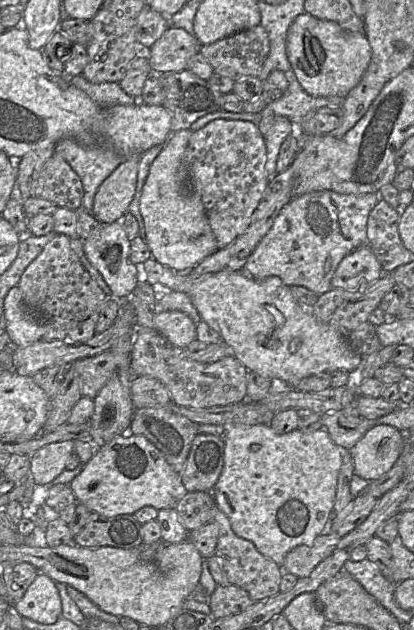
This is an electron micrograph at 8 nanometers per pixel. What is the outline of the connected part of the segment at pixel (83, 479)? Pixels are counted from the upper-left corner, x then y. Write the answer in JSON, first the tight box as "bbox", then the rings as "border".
{"bbox":[69,432,187,517],"border":[[[129,432],[114,437],[100,447],[69,486],[77,502],[84,504],[90,511],[106,517],[133,515],[144,506],[152,506],[157,510],[175,509],[178,501],[187,493],[182,484],[181,474],[172,469],[163,454],[145,437]]]}

